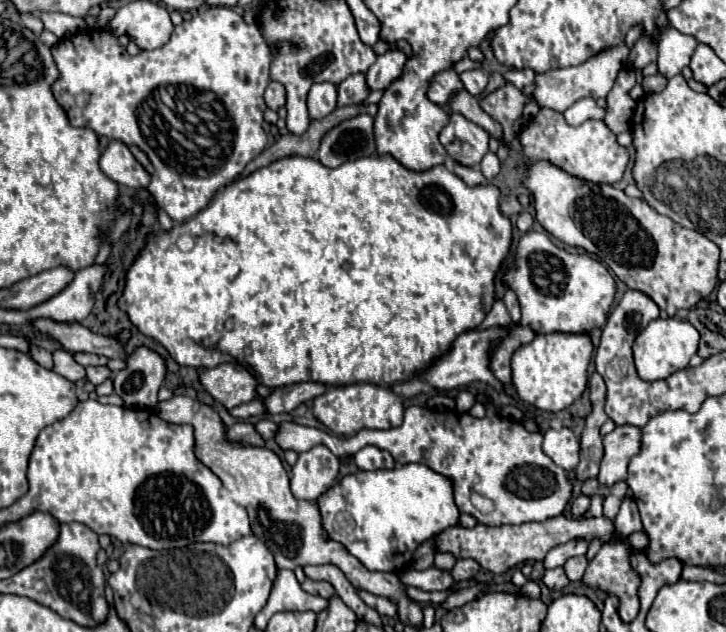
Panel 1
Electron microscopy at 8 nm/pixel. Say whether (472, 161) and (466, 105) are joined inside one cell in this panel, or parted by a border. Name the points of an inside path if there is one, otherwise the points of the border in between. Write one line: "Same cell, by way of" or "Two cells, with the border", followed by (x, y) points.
Two cells, with the border (450, 113), (462, 114), (470, 122), (474, 122), (474, 124), (484, 128), (491, 137)

